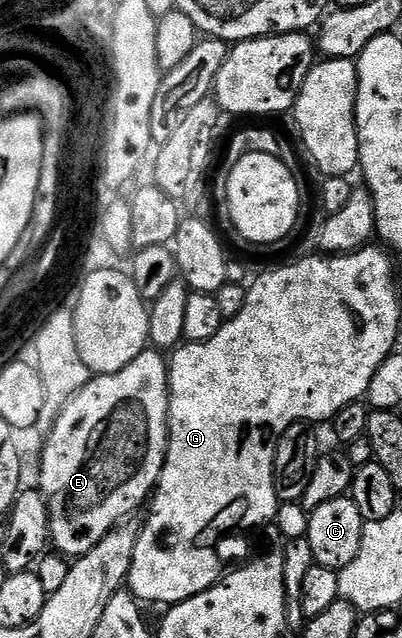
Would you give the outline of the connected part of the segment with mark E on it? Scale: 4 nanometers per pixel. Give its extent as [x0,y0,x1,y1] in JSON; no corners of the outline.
[38,350,170,558]

